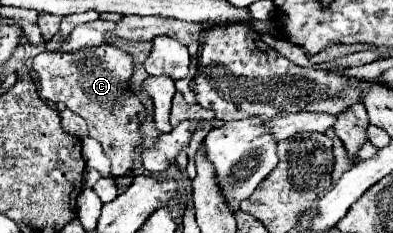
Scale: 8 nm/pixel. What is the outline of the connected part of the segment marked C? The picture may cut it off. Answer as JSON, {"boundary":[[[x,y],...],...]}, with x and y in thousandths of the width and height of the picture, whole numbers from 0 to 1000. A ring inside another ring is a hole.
{"boundary":[[[270,185],[260,202],[224,202],[219,227],[216,215],[191,232],[153,219],[107,219],[102,236],[92,236],[81,253],[81,288],[92,296],[92,313],[102,330],[102,408],[112,425],[132,433],[132,442],[158,433],[158,442],[168,442],[168,459],[178,476],[198,485],[224,528],[224,579],[260,622],[265,665],[280,682],[285,760],[316,751],[336,717],[341,639],[351,622],[361,622],[351,536],[356,536],[356,519],[366,502],[361,442],[326,382],[326,348],[331,348],[331,322],[336,322],[336,245],[326,227],[316,227],[310,210]]]}

